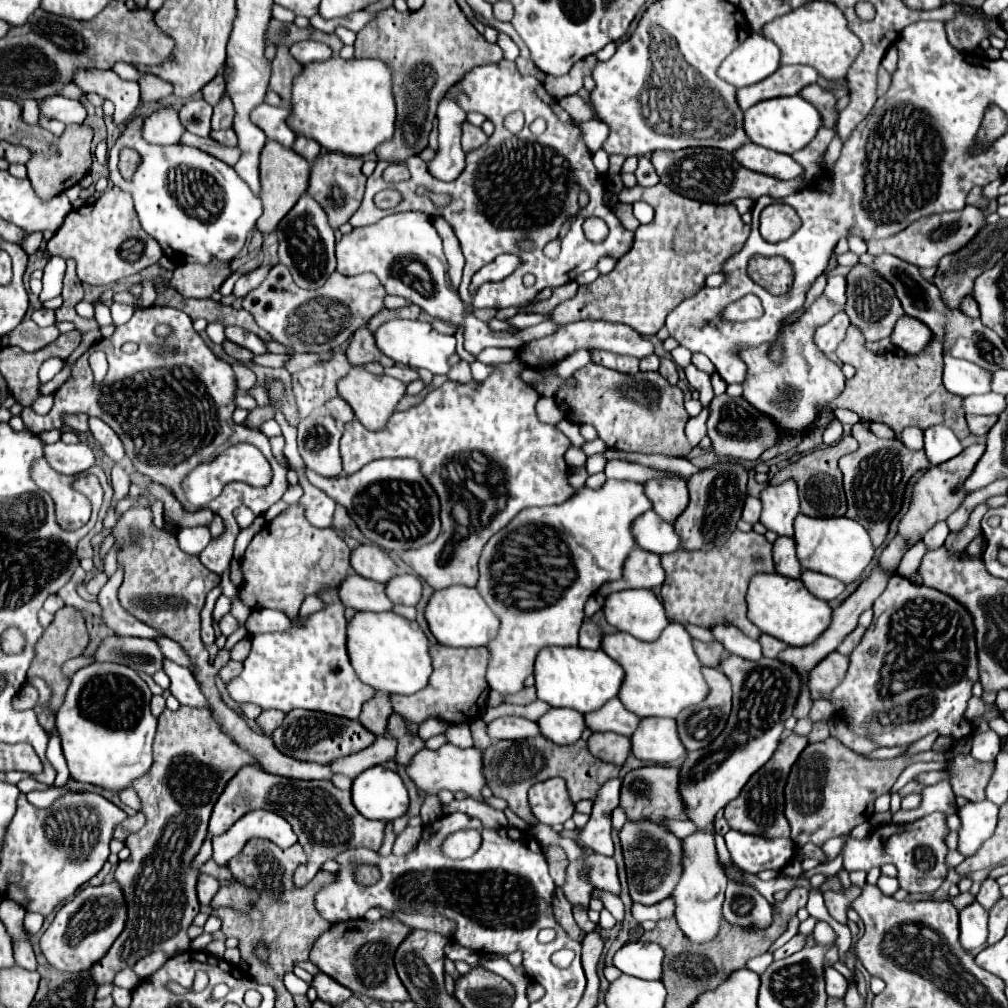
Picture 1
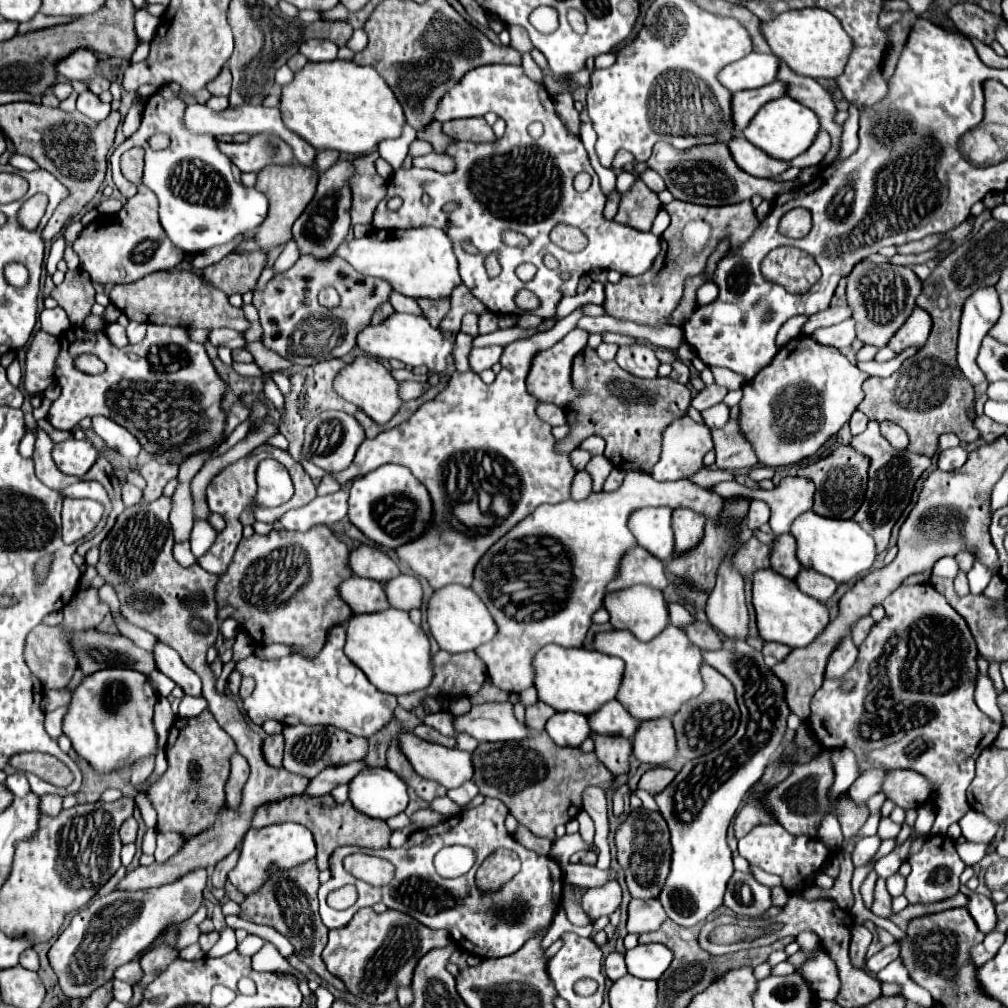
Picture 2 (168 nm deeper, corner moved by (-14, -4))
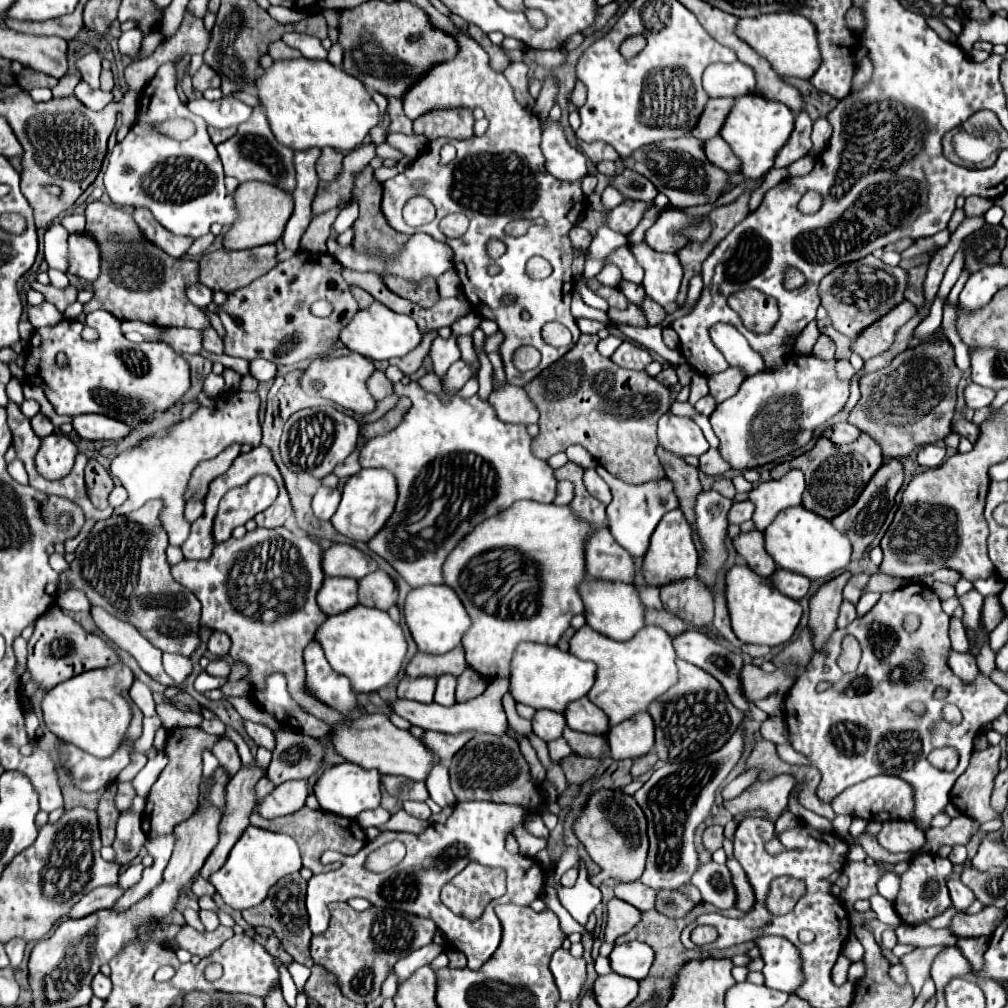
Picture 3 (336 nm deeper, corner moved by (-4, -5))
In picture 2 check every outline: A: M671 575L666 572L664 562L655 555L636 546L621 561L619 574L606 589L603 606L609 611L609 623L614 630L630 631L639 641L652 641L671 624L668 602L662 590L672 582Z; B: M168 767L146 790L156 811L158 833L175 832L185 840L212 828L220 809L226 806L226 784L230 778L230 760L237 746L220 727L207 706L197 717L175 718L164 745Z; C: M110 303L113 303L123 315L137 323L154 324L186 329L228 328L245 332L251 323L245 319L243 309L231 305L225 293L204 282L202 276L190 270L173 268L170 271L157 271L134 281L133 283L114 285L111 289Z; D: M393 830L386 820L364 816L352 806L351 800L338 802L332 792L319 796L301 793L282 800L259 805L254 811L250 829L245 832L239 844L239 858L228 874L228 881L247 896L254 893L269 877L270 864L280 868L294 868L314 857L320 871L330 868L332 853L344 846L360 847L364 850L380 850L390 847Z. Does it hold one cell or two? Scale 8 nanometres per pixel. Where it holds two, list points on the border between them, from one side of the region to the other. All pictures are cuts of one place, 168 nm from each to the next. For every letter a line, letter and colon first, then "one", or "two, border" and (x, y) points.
A: two, border (661, 590), (651, 586), (634, 584), (629, 588), (606, 592)
B: one
C: one
D: two, border (250, 828), (258, 828), (285, 821), (302, 824), (313, 837), (316, 857)

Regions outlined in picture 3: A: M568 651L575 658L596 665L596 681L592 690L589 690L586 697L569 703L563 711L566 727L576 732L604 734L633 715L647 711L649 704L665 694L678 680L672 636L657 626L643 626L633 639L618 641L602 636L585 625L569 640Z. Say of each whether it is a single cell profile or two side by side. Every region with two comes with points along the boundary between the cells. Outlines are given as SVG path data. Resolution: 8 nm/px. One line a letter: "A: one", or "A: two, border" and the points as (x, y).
A: two, border (586, 697), (605, 714), (608, 730)

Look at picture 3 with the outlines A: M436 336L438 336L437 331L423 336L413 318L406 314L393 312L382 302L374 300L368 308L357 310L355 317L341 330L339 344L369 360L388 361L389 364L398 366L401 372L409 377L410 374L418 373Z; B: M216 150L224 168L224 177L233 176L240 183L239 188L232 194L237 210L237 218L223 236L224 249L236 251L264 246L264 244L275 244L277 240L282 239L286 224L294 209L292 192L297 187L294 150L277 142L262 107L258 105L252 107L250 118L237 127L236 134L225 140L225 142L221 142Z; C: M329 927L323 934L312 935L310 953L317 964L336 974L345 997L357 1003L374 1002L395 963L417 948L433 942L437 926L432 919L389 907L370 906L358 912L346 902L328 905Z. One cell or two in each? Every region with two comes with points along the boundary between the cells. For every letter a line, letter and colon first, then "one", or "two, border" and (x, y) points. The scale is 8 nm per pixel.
A: two, border (423, 336), (415, 348), (403, 355), (393, 356), (388, 361)
B: two, border (240, 183), (250, 180), (264, 181), (291, 193)
C: one

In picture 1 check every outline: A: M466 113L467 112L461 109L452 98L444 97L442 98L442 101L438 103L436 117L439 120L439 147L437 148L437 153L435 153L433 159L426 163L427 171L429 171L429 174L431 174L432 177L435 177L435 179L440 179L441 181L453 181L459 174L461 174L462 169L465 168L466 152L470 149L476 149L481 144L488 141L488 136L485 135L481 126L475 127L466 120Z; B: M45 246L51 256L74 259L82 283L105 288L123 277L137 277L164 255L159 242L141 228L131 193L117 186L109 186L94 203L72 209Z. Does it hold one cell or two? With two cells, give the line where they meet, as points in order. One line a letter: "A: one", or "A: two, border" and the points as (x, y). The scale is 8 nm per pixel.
A: two, border (466, 120), (460, 125), (461, 133), (459, 139), (461, 147), (465, 152)
B: one

